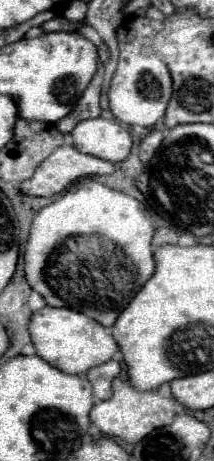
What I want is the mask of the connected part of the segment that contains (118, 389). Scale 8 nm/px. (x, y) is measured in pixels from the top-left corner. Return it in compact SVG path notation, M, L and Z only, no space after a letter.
M115 378L113 380L113 396L109 400L97 402L91 408L89 418L104 436L121 438L125 442L137 444L139 440L143 440L155 428L171 424L171 420L175 416L175 408L177 408L177 404L175 404L173 398L163 398L155 390L139 392L139 390L131 388L131 384L121 382L119 378Z

